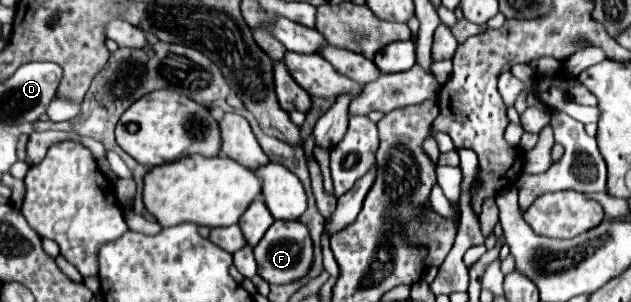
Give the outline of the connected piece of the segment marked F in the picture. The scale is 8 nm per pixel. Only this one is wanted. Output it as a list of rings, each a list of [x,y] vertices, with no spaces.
[[[274,221],[268,233],[254,247],[258,275],[268,283],[290,283],[308,273],[312,265],[312,241],[306,225],[300,221]]]

